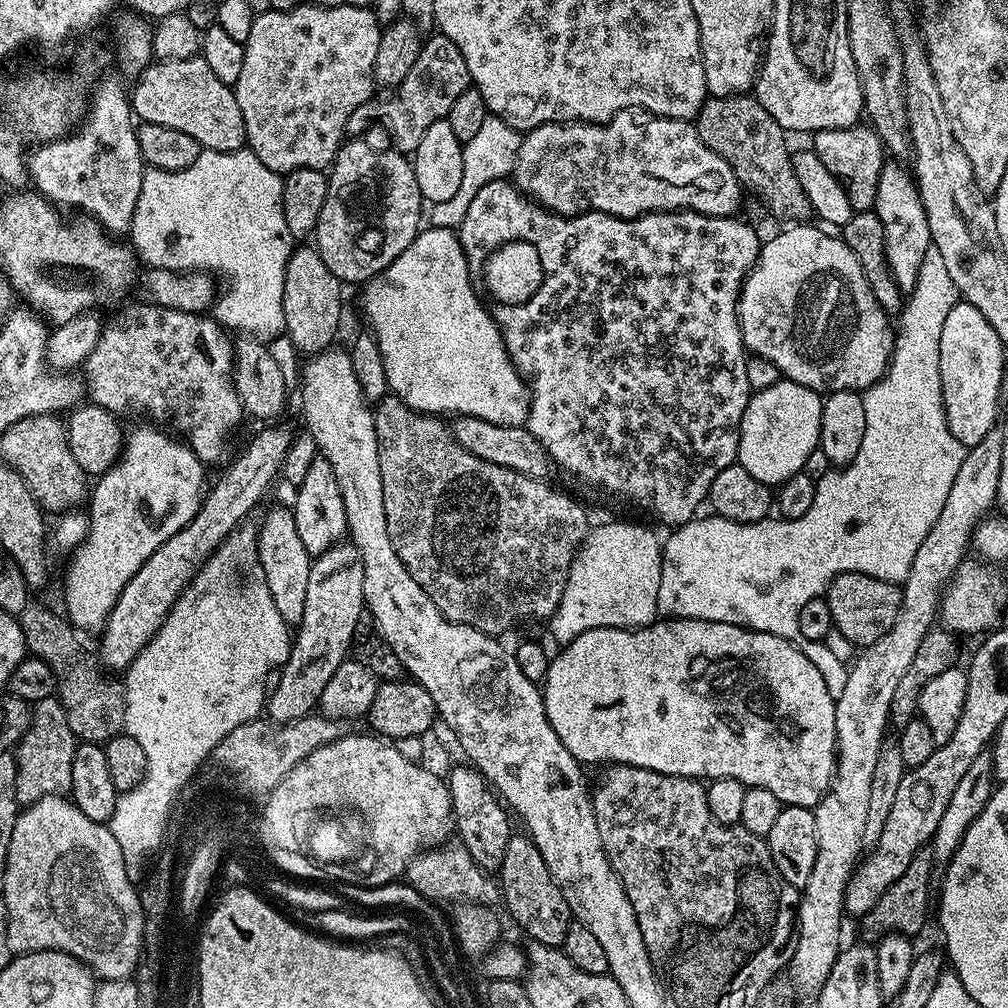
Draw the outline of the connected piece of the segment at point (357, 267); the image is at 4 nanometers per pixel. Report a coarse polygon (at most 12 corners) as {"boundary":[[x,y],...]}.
{"boundary":[[341,143],[316,253],[375,280],[422,228],[411,159]]}

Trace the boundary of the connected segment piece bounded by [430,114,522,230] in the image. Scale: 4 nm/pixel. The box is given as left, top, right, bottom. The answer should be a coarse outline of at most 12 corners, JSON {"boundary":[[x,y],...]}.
{"boundary":[[489,114],[462,145],[462,183],[431,205],[431,227],[459,229],[474,194],[511,177],[521,139]]}

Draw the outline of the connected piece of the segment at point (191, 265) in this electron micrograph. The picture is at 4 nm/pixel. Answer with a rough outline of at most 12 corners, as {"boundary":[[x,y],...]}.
{"boundary":[[247,146],[149,167],[149,269],[228,279],[225,329],[272,342],[294,238]]}

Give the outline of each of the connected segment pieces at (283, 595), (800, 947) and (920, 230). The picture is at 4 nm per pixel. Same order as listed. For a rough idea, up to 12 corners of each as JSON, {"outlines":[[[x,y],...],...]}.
{"outlines":[[[291,507],[272,508],[256,559],[289,626],[306,610],[313,557]],[[1002,438],[964,453],[894,626],[835,697],[836,774],[786,972],[819,993],[842,947],[890,702],[993,511]],[[885,163],[874,211],[901,293],[932,235],[913,173]]]}

